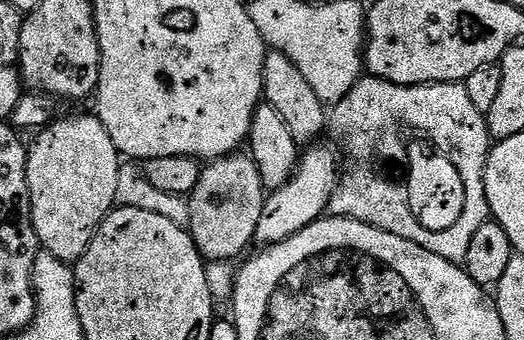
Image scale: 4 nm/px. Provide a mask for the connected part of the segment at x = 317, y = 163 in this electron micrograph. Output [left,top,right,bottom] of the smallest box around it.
[254,142,341,246]

